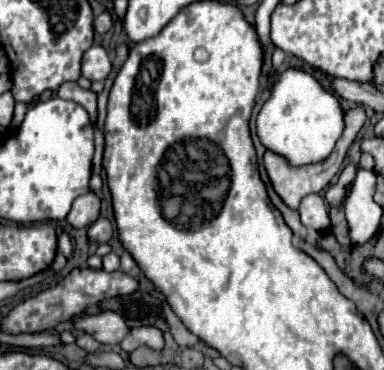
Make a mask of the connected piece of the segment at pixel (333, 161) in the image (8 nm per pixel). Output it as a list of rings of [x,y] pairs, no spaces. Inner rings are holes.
[[[363,108],[349,110],[349,112],[345,114],[345,132],[343,132],[343,136],[339,138],[339,144],[335,146],[335,152],[333,152],[327,160],[323,160],[323,162],[319,162],[319,164],[311,164],[311,166],[307,166],[307,168],[291,168],[291,166],[287,164],[287,160],[283,160],[281,156],[275,156],[273,152],[265,152],[263,164],[265,164],[265,170],[267,170],[269,180],[271,180],[271,184],[273,184],[273,190],[281,196],[281,200],[283,200],[291,210],[297,210],[297,208],[299,208],[299,202],[301,202],[305,196],[317,194],[317,192],[325,190],[325,188],[333,182],[333,178],[335,178],[337,172],[341,170],[341,164],[343,164],[343,160],[345,160],[345,154],[347,154],[351,142],[355,140],[357,132],[363,128],[363,124],[365,124],[365,110],[363,110]]]

